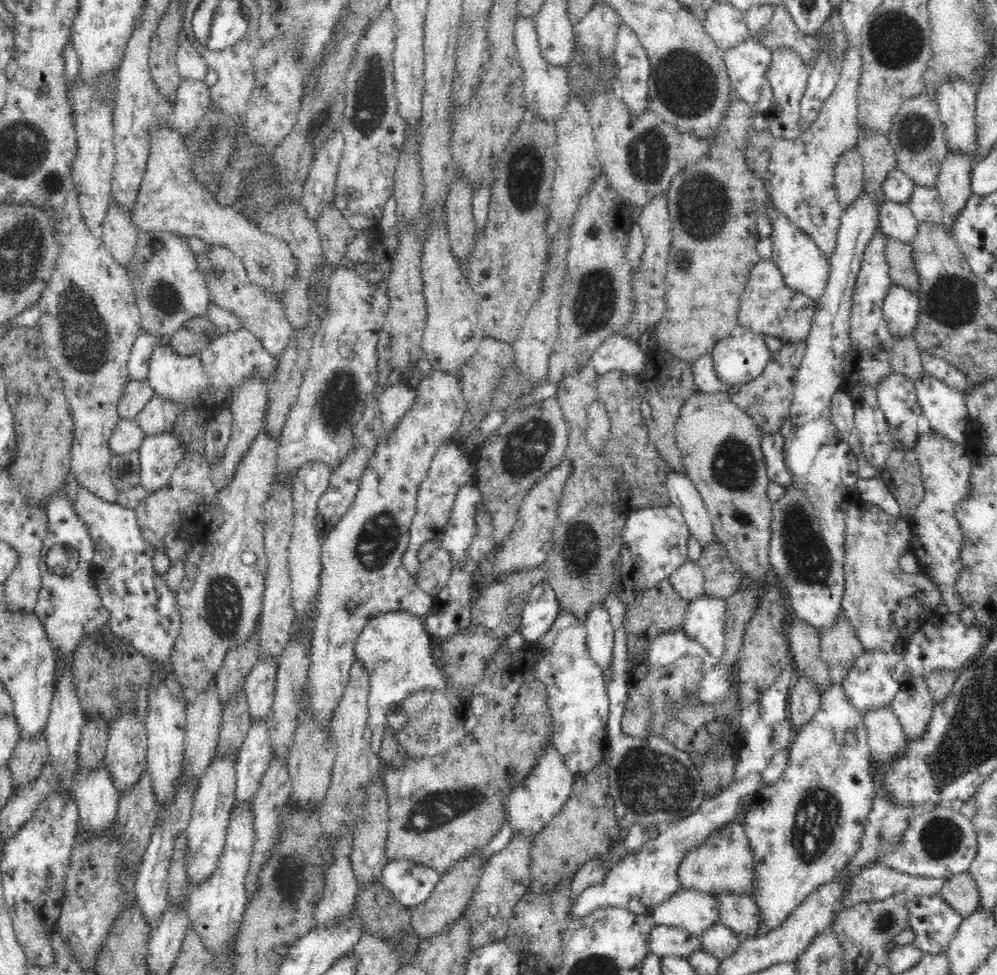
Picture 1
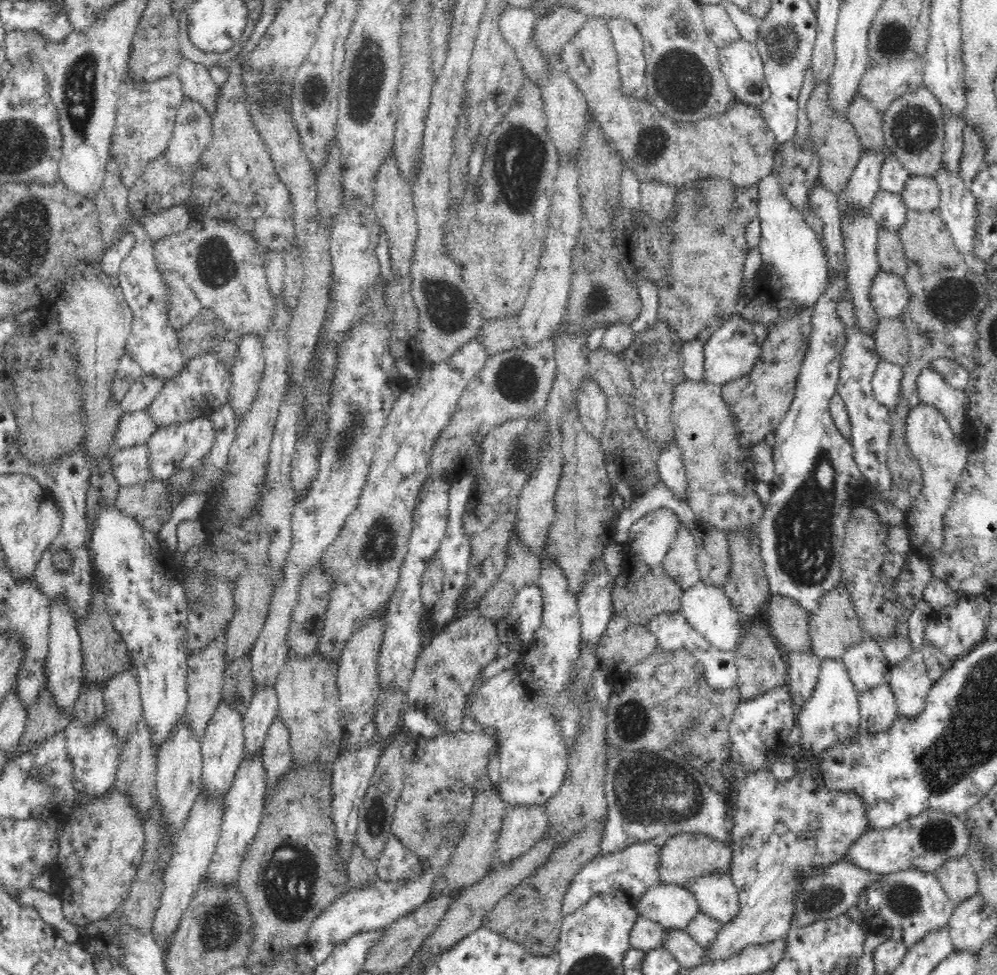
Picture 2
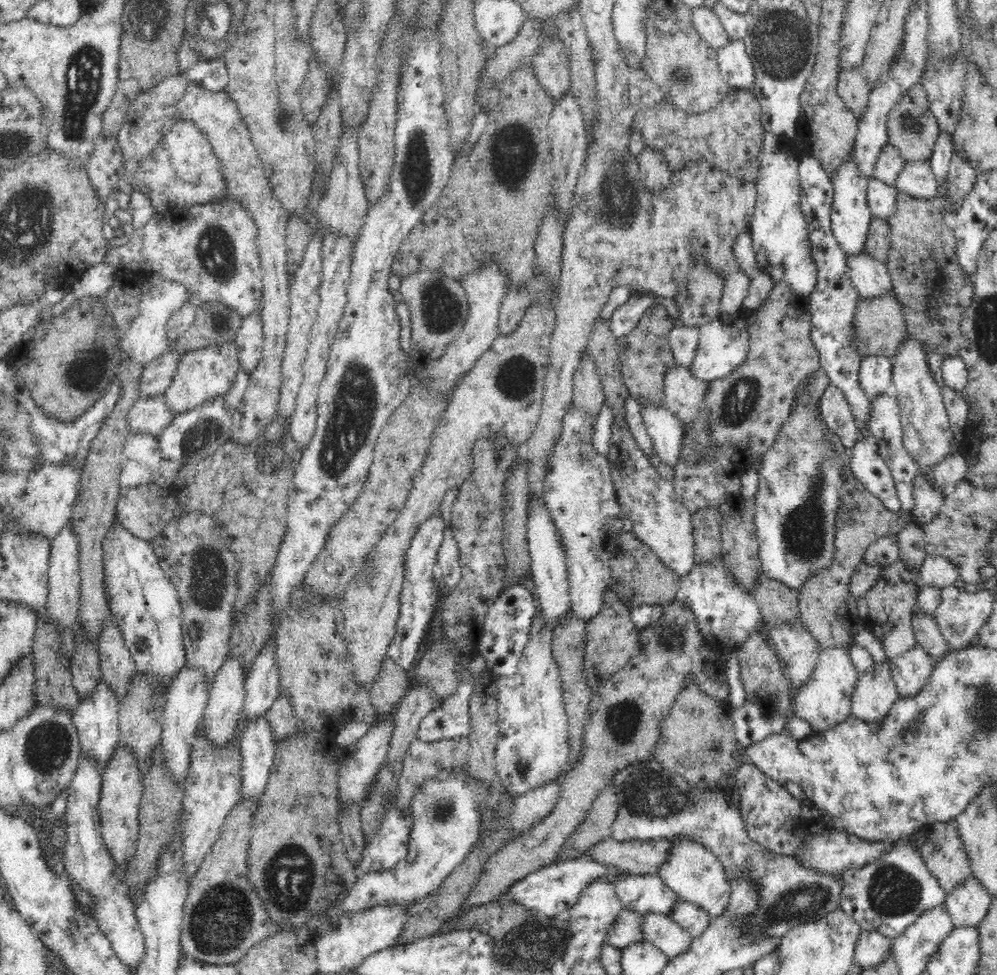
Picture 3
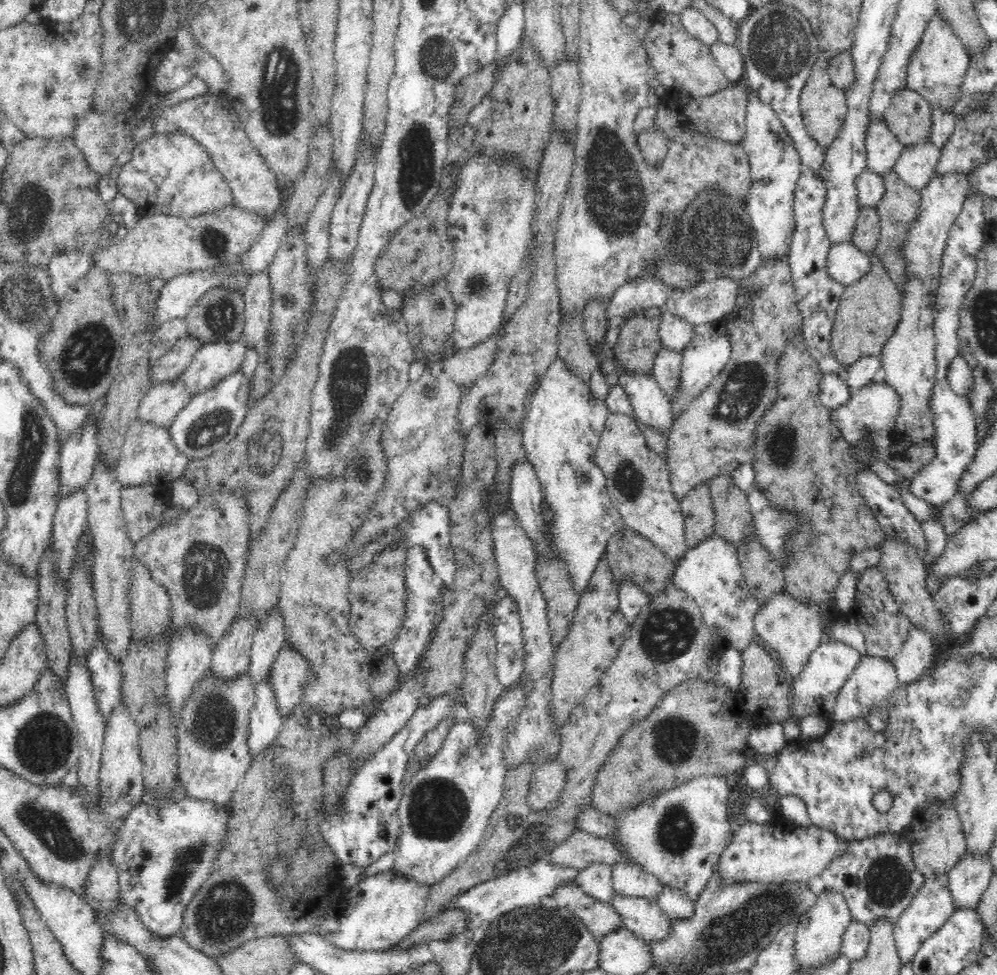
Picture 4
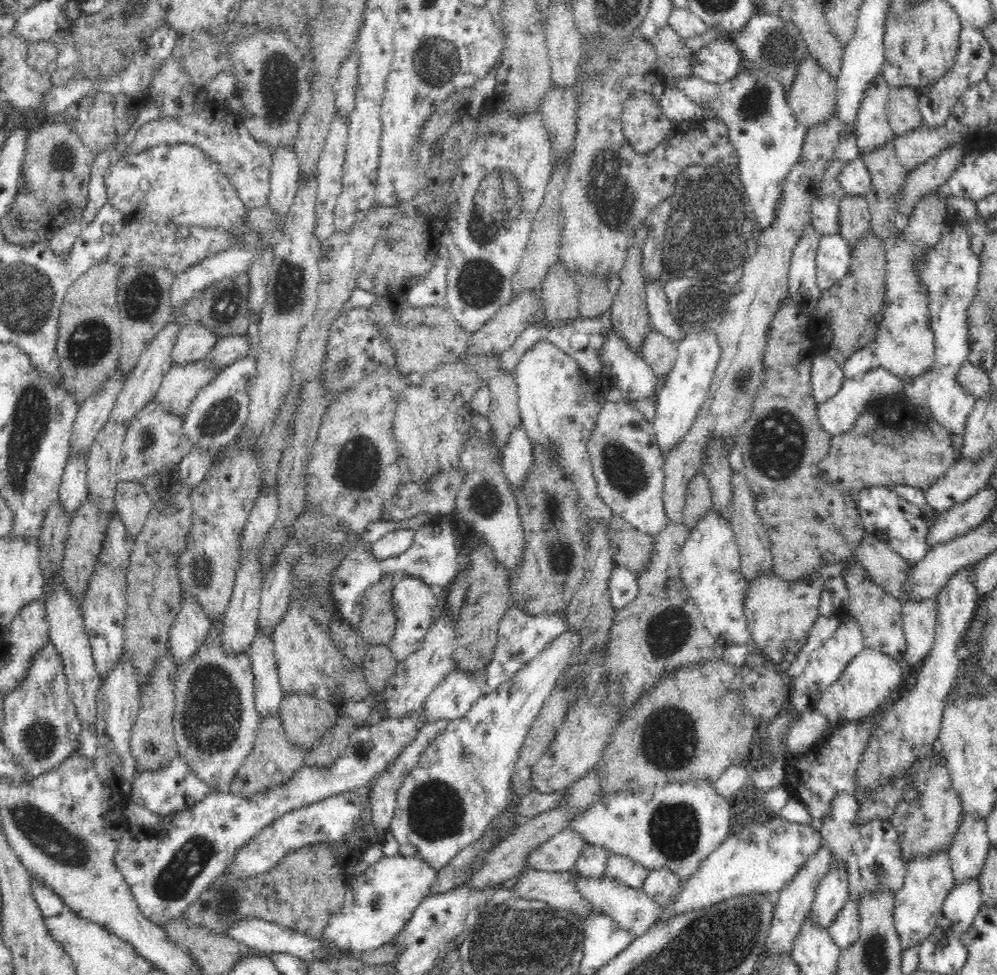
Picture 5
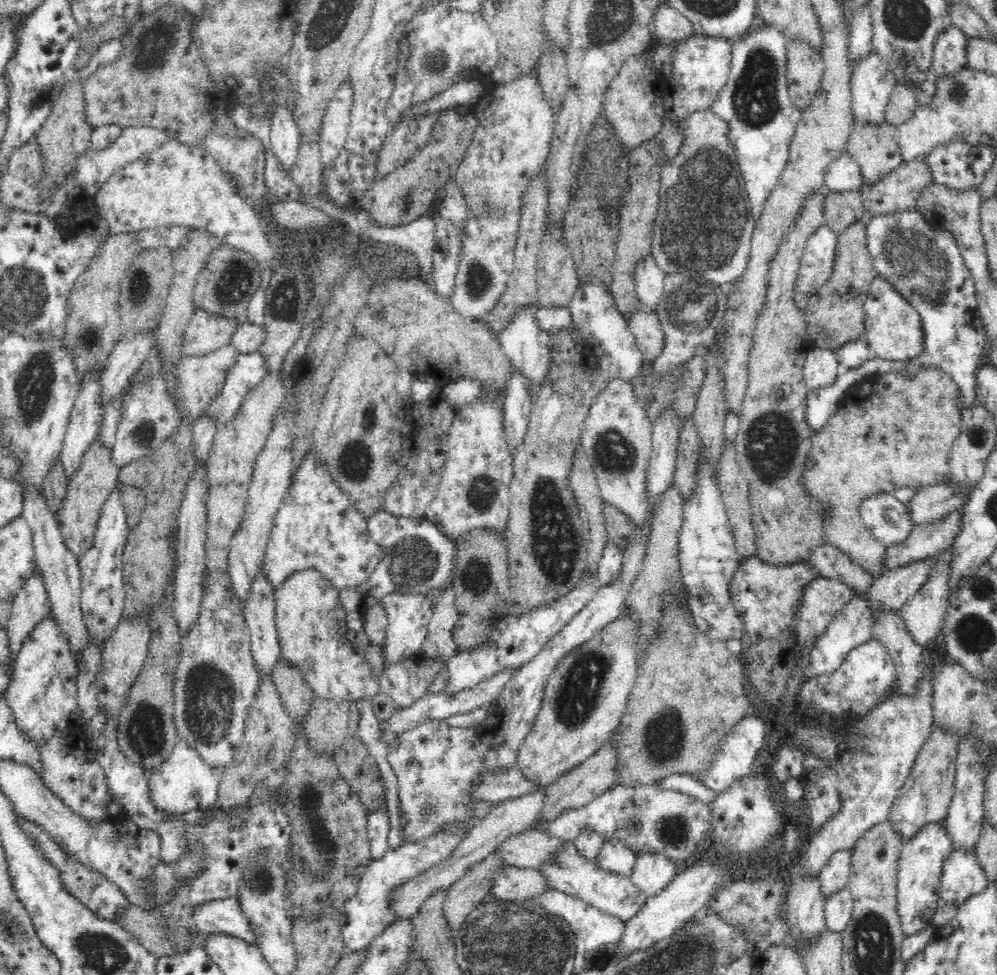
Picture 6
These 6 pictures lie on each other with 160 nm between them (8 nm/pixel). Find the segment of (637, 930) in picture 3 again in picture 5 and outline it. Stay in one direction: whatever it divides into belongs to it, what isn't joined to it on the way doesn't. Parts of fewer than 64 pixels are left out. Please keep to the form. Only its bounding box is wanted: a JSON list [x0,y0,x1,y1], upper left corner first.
[511,871,594,920]

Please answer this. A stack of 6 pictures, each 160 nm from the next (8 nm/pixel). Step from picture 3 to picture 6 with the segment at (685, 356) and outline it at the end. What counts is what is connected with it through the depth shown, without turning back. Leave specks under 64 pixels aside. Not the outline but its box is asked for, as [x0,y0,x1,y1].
[634,254,666,312]

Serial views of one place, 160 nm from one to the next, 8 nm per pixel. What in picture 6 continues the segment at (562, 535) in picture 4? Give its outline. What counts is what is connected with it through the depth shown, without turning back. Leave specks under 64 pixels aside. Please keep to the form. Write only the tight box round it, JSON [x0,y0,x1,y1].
[497,306,550,400]

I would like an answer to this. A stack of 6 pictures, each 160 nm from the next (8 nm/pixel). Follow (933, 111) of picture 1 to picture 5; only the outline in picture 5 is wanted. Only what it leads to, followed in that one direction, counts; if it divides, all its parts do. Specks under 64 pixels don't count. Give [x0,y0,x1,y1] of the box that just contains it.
[887,87,923,134]

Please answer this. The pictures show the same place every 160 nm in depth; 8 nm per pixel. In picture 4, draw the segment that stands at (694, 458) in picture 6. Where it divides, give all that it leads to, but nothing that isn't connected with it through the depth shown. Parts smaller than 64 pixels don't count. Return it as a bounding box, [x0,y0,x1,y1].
[681,484,715,547]

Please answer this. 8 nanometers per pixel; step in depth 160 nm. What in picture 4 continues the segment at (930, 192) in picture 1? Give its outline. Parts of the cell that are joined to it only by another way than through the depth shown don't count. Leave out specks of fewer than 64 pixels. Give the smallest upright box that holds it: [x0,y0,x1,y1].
[894,141,941,191]

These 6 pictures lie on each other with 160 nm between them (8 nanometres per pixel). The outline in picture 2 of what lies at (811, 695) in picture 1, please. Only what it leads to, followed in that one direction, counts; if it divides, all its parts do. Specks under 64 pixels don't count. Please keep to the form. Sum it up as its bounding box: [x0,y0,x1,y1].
[787,651,821,711]

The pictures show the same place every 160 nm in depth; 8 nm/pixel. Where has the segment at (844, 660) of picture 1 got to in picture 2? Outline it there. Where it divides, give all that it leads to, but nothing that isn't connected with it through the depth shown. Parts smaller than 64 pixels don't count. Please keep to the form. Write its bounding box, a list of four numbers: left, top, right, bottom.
[809,580,867,660]

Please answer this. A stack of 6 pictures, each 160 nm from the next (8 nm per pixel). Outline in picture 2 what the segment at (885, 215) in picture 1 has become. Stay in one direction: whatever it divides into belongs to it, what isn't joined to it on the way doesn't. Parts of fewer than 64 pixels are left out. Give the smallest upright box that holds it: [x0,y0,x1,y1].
[869,189,907,234]

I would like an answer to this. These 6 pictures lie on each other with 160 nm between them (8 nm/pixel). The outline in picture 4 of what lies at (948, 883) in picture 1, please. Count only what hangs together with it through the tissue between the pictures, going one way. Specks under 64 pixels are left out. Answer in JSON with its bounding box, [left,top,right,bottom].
[901,801,967,876]

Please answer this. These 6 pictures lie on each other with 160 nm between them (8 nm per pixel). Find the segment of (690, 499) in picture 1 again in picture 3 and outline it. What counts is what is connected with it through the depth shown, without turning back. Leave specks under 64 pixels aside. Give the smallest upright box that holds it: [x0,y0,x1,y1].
[640,405,684,467]

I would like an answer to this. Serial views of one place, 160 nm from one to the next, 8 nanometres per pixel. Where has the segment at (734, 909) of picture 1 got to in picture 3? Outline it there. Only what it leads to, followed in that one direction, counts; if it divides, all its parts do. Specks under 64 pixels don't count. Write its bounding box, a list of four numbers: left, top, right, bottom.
[657,836,731,918]

